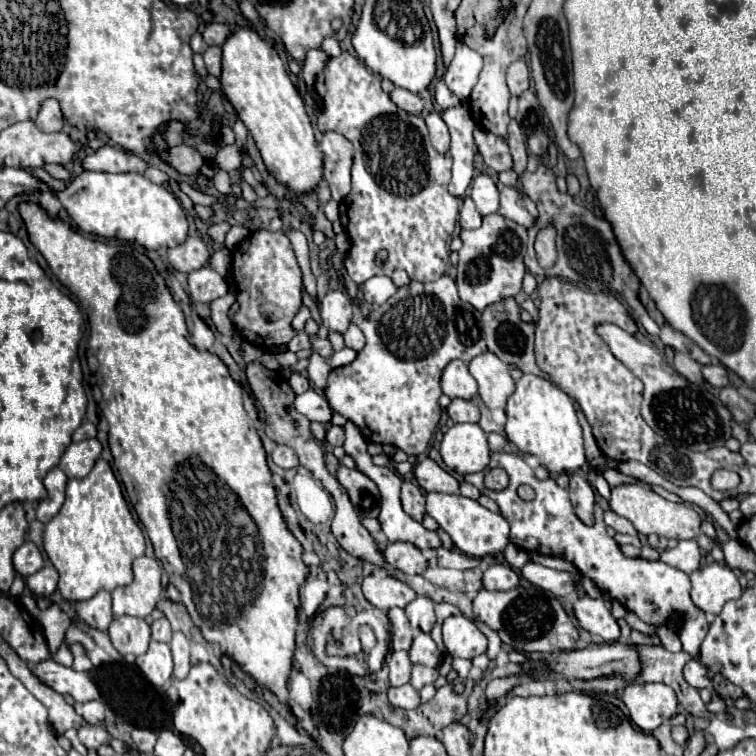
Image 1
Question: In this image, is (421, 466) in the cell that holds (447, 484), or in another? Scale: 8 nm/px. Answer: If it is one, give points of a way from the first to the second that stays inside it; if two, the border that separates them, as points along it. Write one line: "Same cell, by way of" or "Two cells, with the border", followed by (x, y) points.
Same cell, by way of (436, 477)

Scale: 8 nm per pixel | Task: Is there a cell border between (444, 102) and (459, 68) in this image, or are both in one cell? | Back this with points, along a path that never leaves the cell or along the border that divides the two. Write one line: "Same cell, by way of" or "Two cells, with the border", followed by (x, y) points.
Two cells, with the border (443, 78), (444, 83), (446, 83), (446, 85), (448, 86), (448, 89), (452, 91), (452, 93), (456, 95), (458, 99), (460, 99), (460, 103)

